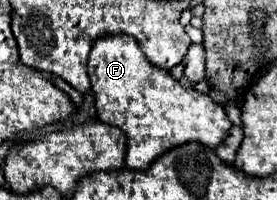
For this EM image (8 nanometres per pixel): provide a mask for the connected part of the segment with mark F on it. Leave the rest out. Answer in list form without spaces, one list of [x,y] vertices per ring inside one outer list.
[[[118,34],[98,38],[88,56],[88,76],[96,94],[98,118],[118,126],[128,138],[126,166],[130,170],[148,168],[158,154],[182,142],[198,140],[216,148],[232,126],[224,108],[208,94],[180,84],[168,70],[150,64],[132,36]]]

